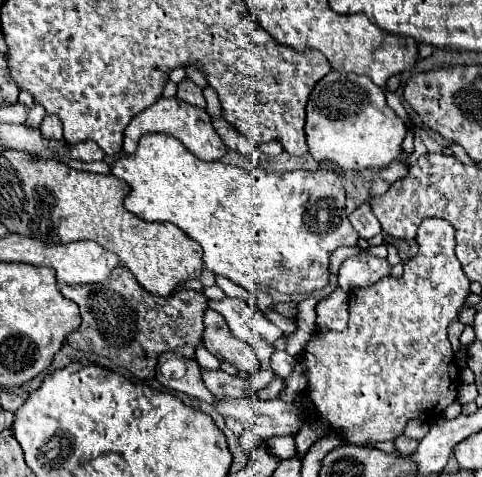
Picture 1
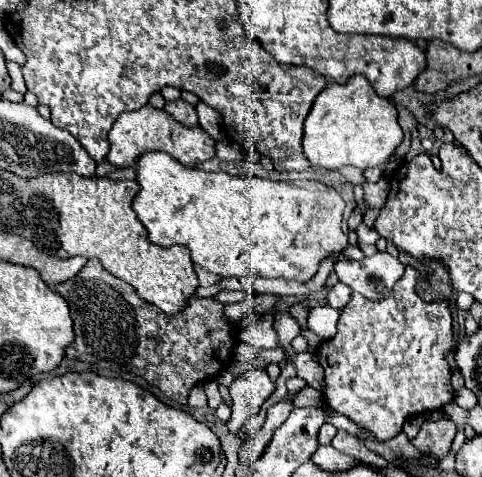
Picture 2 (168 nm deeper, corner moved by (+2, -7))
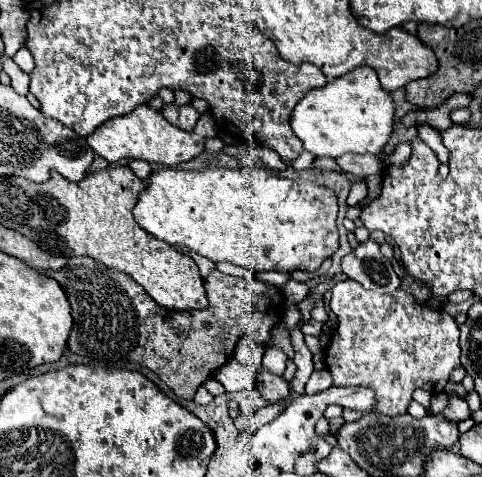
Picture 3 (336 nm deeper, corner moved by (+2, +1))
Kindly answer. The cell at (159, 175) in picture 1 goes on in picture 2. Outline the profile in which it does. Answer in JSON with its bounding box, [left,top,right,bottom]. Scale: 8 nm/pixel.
[133,152,347,282]

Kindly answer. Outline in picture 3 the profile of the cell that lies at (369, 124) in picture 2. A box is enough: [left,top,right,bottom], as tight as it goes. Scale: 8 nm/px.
[291,66,395,158]

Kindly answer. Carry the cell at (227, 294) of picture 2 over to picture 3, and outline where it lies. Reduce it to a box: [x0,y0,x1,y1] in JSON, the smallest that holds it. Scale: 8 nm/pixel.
[257,272,291,286]

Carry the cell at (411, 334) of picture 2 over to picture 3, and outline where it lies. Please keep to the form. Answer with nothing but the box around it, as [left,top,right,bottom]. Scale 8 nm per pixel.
[325,280,461,416]

